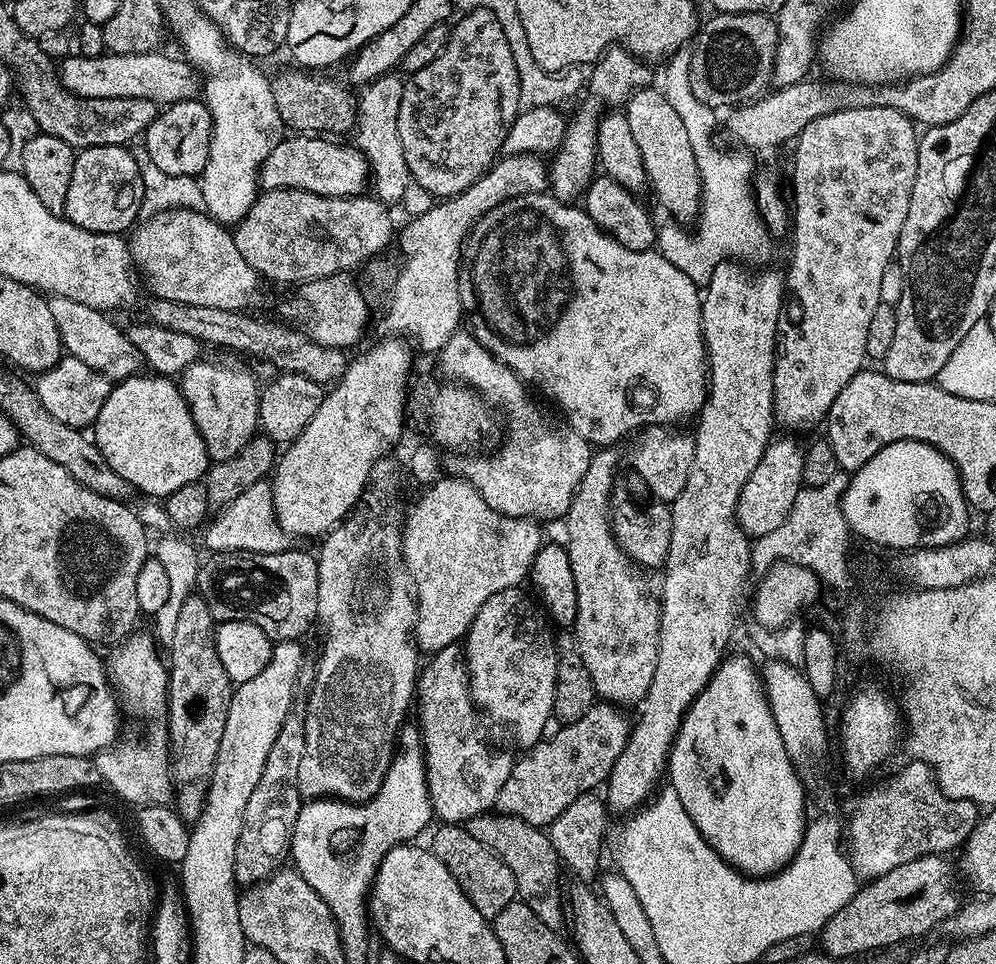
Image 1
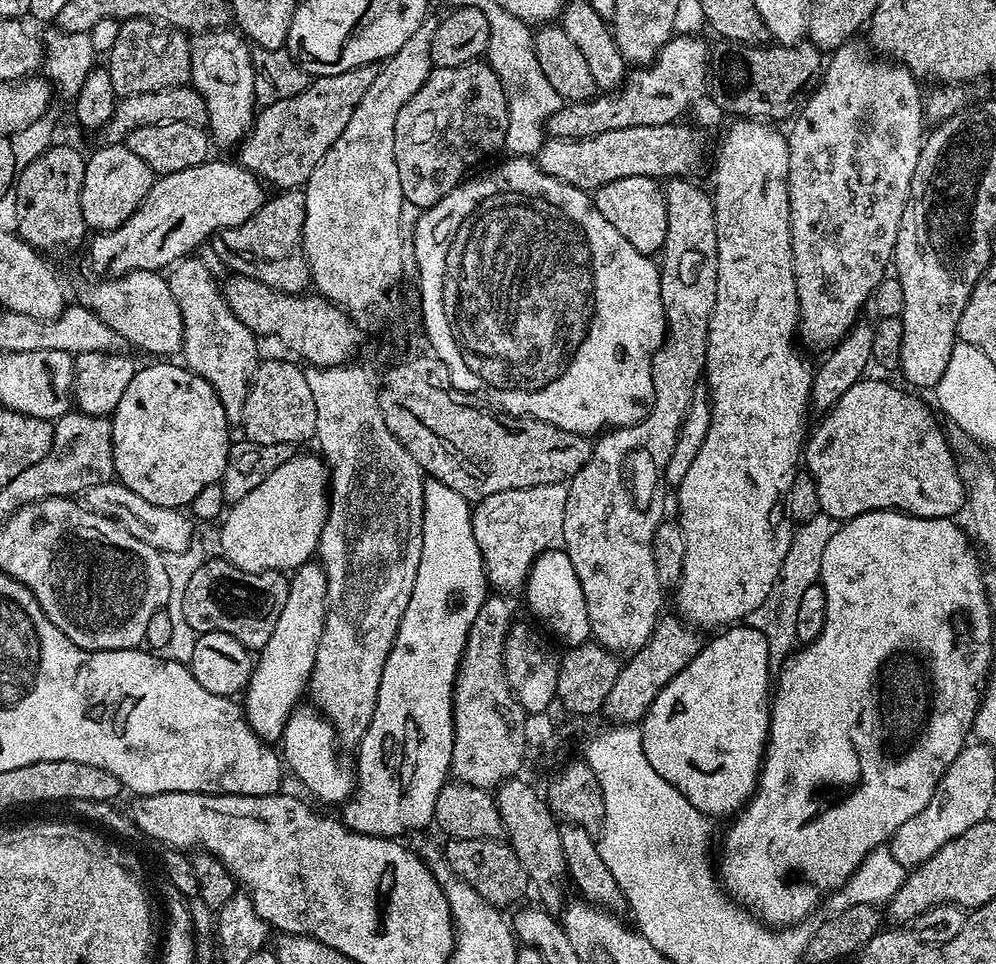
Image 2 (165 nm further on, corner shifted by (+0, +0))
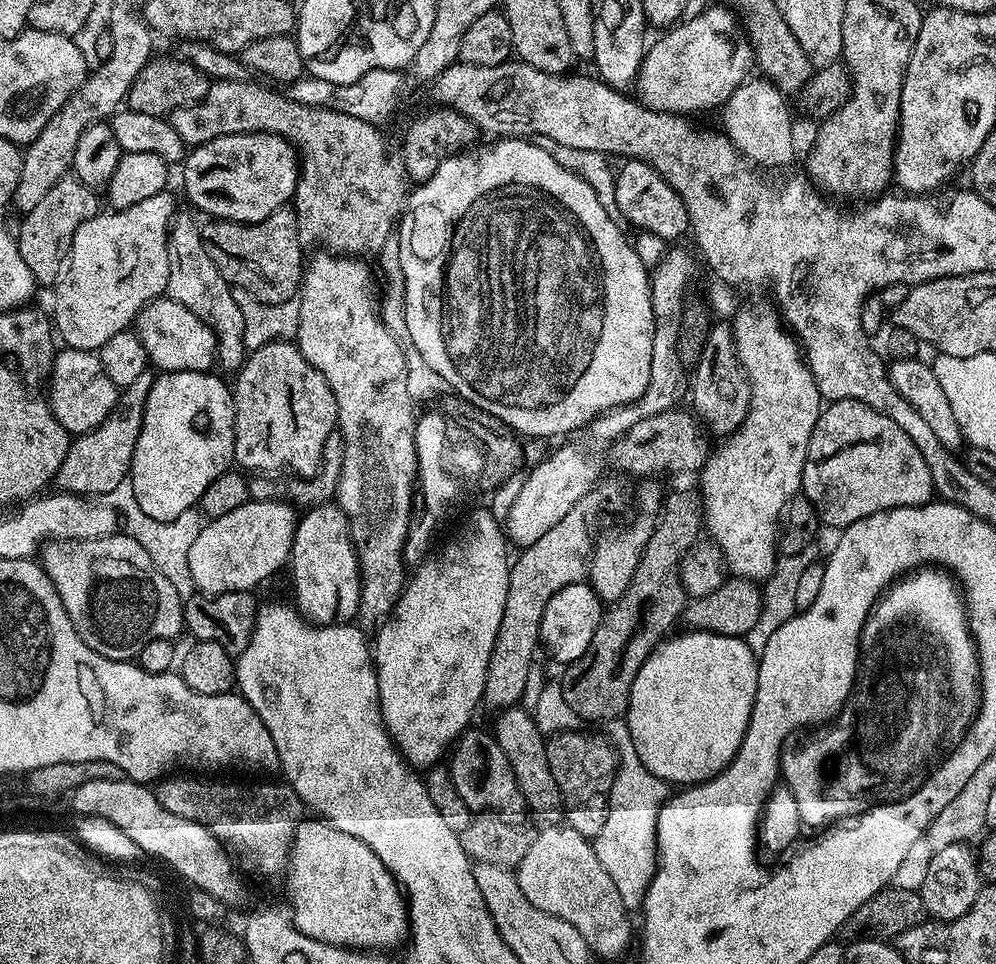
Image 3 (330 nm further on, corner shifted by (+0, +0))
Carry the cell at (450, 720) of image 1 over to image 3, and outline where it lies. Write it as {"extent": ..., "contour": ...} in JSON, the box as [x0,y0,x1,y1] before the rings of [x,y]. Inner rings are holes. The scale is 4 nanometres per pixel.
{"extent":[483,482,620,710],"contour":[[[607,482],[601,483],[599,486],[591,488],[586,494],[586,498],[582,498],[582,502],[578,502],[578,506],[574,506],[574,510],[570,510],[570,514],[566,514],[566,518],[562,518],[562,522],[558,522],[558,526],[546,530],[546,534],[542,534],[542,538],[538,538],[538,542],[527,545],[523,549],[524,552],[520,557],[511,561],[508,570],[508,593],[506,594],[506,610],[502,610],[502,626],[498,626],[498,638],[494,642],[494,650],[490,654],[490,666],[486,670],[486,686],[484,687],[483,703],[489,704],[490,707],[496,708],[495,710],[503,710],[508,708],[515,708],[519,705],[520,700],[523,698],[523,690],[526,687],[526,678],[529,677],[530,672],[534,668],[532,659],[536,656],[536,648],[538,652],[538,645],[540,644],[540,627],[542,626],[542,614],[546,610],[546,602],[550,602],[550,598],[554,598],[554,594],[558,594],[558,590],[562,590],[571,584],[579,584],[588,575],[588,565],[592,559],[592,549],[594,547],[594,535],[592,536],[592,523],[596,520],[596,515],[599,514],[603,508],[612,508],[620,500],[620,492],[616,488],[611,488]]]}

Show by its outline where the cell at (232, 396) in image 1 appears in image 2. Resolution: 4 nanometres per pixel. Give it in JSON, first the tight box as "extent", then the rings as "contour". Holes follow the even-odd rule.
{"extent":[166,259,262,422],"contour":[[[196,259],[179,261],[166,276],[170,294],[174,294],[174,302],[178,302],[178,310],[182,314],[182,360],[191,372],[206,378],[206,382],[214,386],[214,394],[218,394],[218,402],[222,402],[222,410],[226,410],[228,421],[240,422],[244,418],[244,403],[250,394],[252,379],[262,360],[260,348],[256,345],[258,337],[255,332],[242,326],[242,322],[238,322],[234,310],[230,310],[224,301],[218,280],[216,284],[211,270]]]}

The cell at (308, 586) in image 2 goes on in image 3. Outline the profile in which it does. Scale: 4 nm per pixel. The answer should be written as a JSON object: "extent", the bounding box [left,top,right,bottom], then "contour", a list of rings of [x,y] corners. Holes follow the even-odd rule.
{"extent":[291,502,360,624],"contour":[[[325,502],[309,507],[297,519],[291,568],[292,592],[296,595],[294,604],[304,619],[311,620],[313,624],[347,624],[357,619],[360,611],[360,559],[356,557],[356,544],[352,541],[352,528],[346,514],[335,503]]]}

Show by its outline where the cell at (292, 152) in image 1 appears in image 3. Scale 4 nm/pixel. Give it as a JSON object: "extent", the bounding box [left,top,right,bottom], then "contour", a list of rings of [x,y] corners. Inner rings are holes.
{"extent":[54,190,178,352],"contour":[[[165,190],[154,194],[154,198],[138,202],[138,206],[101,211],[94,218],[82,222],[82,226],[78,226],[72,239],[72,249],[68,252],[66,278],[61,279],[54,288],[54,328],[67,347],[83,352],[96,352],[106,346],[106,342],[110,342],[114,334],[129,331],[136,323],[136,315],[147,308],[149,302],[167,293],[170,278],[168,233],[172,227],[172,217],[178,211],[176,200],[170,193],[171,191]]]}

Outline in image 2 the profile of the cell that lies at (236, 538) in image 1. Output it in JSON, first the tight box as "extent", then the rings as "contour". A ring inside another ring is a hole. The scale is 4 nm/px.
{"extent":[82,479,193,554],"contour":[[[115,479],[107,480],[104,484],[88,489],[83,493],[82,500],[91,512],[97,512],[111,520],[117,520],[122,527],[130,530],[130,534],[134,534],[134,538],[146,542],[161,554],[184,552],[192,544],[193,521],[181,509],[154,506],[154,502],[146,502],[146,498],[134,494],[134,490],[130,490]]]}

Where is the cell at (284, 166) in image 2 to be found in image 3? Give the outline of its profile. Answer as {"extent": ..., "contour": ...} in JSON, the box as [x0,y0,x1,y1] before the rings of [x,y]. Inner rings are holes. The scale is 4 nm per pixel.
{"extent":[183,132,300,224],"contour":[[[243,132],[195,145],[185,155],[183,168],[184,192],[197,213],[205,212],[205,217],[217,220],[257,224],[291,201],[300,177],[300,158],[292,143],[282,136]]]}

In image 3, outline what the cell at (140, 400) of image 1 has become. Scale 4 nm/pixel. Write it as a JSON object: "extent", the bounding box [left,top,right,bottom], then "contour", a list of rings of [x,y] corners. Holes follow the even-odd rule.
{"extent":[130,371,234,522],"contour":[[[211,371],[160,372],[152,381],[130,473],[138,506],[150,518],[176,522],[184,511],[199,505],[210,484],[233,463],[234,392],[212,375]]]}

